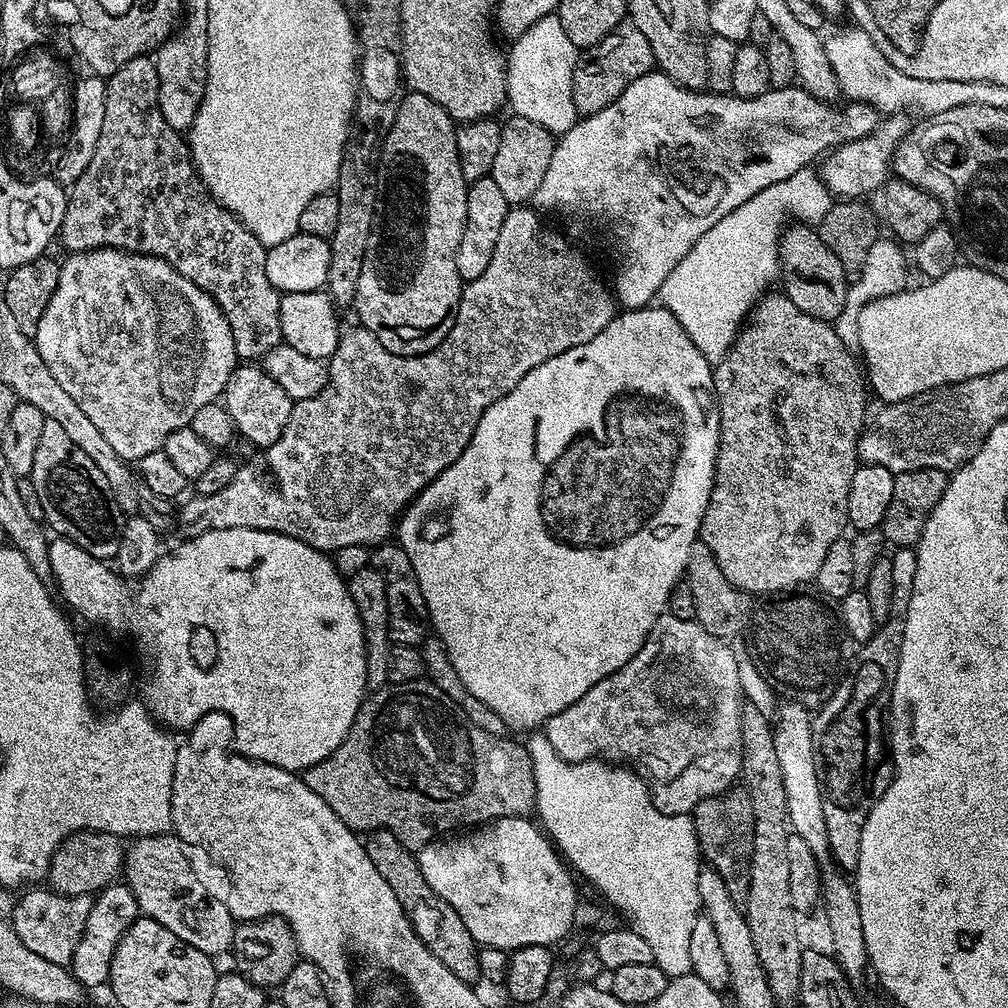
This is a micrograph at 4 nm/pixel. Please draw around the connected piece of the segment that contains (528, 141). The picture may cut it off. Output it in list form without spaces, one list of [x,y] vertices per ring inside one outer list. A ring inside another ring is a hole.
[[[515,114],[509,115],[509,117],[508,121],[506,119],[503,121],[500,129],[498,154],[494,158],[492,177],[502,190],[502,194],[505,195],[509,206],[524,206],[531,201],[538,186],[542,186],[542,178],[546,178],[546,169],[550,167],[550,158],[556,149],[557,137],[550,130],[538,126],[538,122],[530,122],[530,118],[522,118]]]

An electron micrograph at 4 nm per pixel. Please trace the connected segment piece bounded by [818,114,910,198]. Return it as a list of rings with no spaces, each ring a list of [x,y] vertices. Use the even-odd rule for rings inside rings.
[[[888,114],[877,123],[870,134],[833,148],[823,157],[824,165],[818,168],[818,175],[825,187],[836,198],[868,198],[872,191],[879,189],[889,179],[892,155],[910,127],[909,117],[904,114]]]

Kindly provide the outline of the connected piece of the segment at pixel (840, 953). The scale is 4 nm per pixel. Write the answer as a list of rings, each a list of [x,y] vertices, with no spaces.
[[[795,702],[781,703],[780,713],[774,716],[774,750],[778,752],[778,766],[782,766],[782,782],[786,786],[786,806],[791,831],[798,838],[806,838],[806,846],[820,863],[820,890],[823,907],[828,907],[828,928],[832,931],[834,959],[844,971],[849,984],[860,986],[864,975],[869,975],[870,965],[866,954],[866,938],[862,934],[862,914],[858,910],[858,898],[851,879],[832,859],[830,838],[826,834],[826,814],[822,814],[822,794],[816,773],[812,720],[809,709]]]

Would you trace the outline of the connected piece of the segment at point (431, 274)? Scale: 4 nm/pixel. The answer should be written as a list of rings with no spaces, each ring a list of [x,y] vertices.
[[[409,91],[408,96],[401,95],[399,97],[400,105],[396,111],[394,122],[389,126],[387,132],[384,133],[384,142],[380,150],[380,163],[378,165],[378,183],[380,185],[380,199],[378,201],[378,223],[372,234],[372,241],[366,250],[366,262],[362,262],[362,275],[358,278],[358,290],[356,291],[356,299],[354,301],[354,309],[360,315],[359,323],[367,328],[370,334],[374,334],[374,338],[378,338],[378,342],[382,342],[382,346],[386,346],[386,350],[390,350],[396,356],[421,356],[430,350],[438,347],[445,338],[450,334],[450,330],[456,325],[456,315],[458,314],[458,306],[460,305],[460,294],[462,291],[462,281],[458,274],[458,246],[462,242],[462,230],[466,226],[466,198],[468,197],[469,181],[465,180],[462,174],[462,166],[458,166],[458,142],[456,141],[457,121],[450,118],[450,114],[446,114],[446,110],[442,110],[442,106],[438,106],[438,102],[434,102],[434,98],[426,98],[426,94],[418,94]]]

